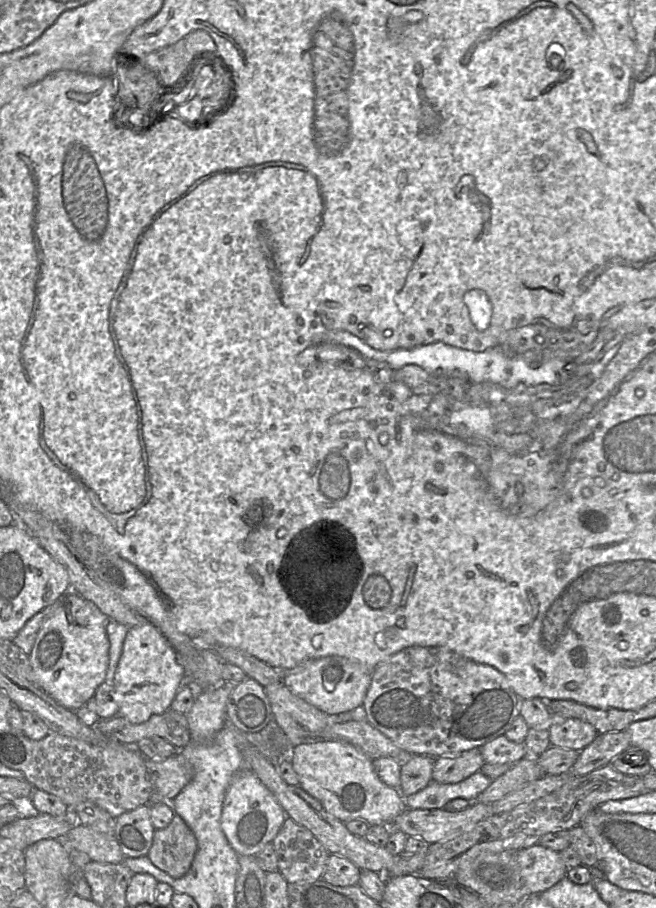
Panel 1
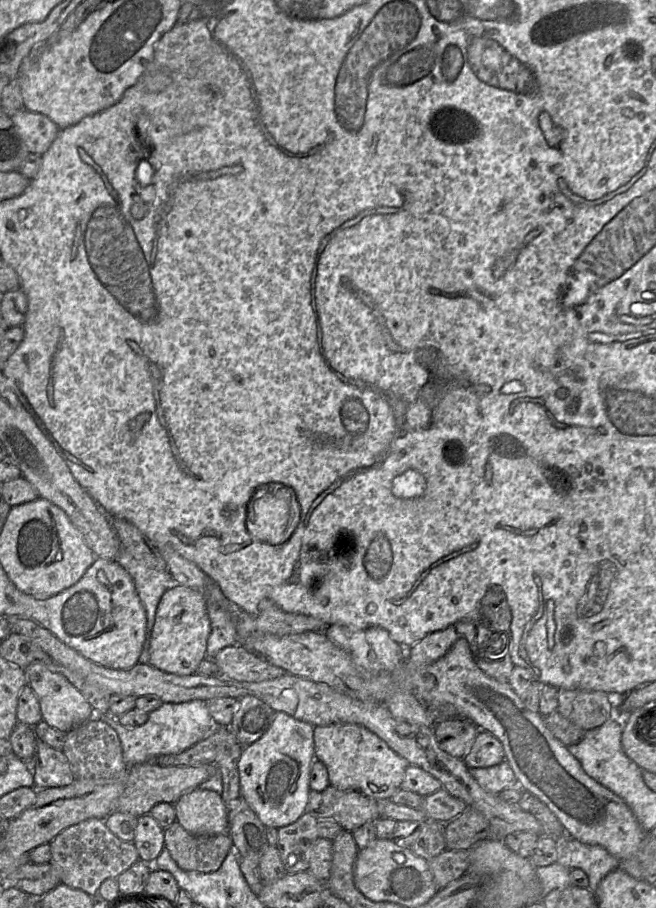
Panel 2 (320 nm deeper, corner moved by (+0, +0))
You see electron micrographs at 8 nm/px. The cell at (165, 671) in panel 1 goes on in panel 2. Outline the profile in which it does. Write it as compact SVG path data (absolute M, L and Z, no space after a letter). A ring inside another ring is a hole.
M173 584L162 596L151 631L149 664L164 672L185 676L194 674L206 657L211 624L204 592Z

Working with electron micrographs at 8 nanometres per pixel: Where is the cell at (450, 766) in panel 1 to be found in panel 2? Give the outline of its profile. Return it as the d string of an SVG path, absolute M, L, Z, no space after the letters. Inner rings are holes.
M480 729L463 760L468 768L486 768L505 761L505 752L498 738Z

